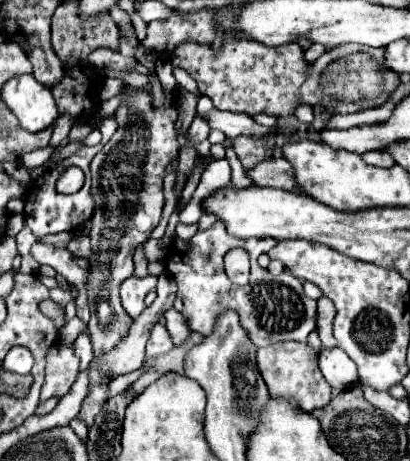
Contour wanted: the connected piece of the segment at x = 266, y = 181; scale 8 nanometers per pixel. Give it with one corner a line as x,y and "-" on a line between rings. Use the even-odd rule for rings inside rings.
286,159
262,161
252,171
248,171
248,175
260,187
274,187
274,189
286,189
286,191
290,191
292,187
298,189
298,183
294,179
294,169

